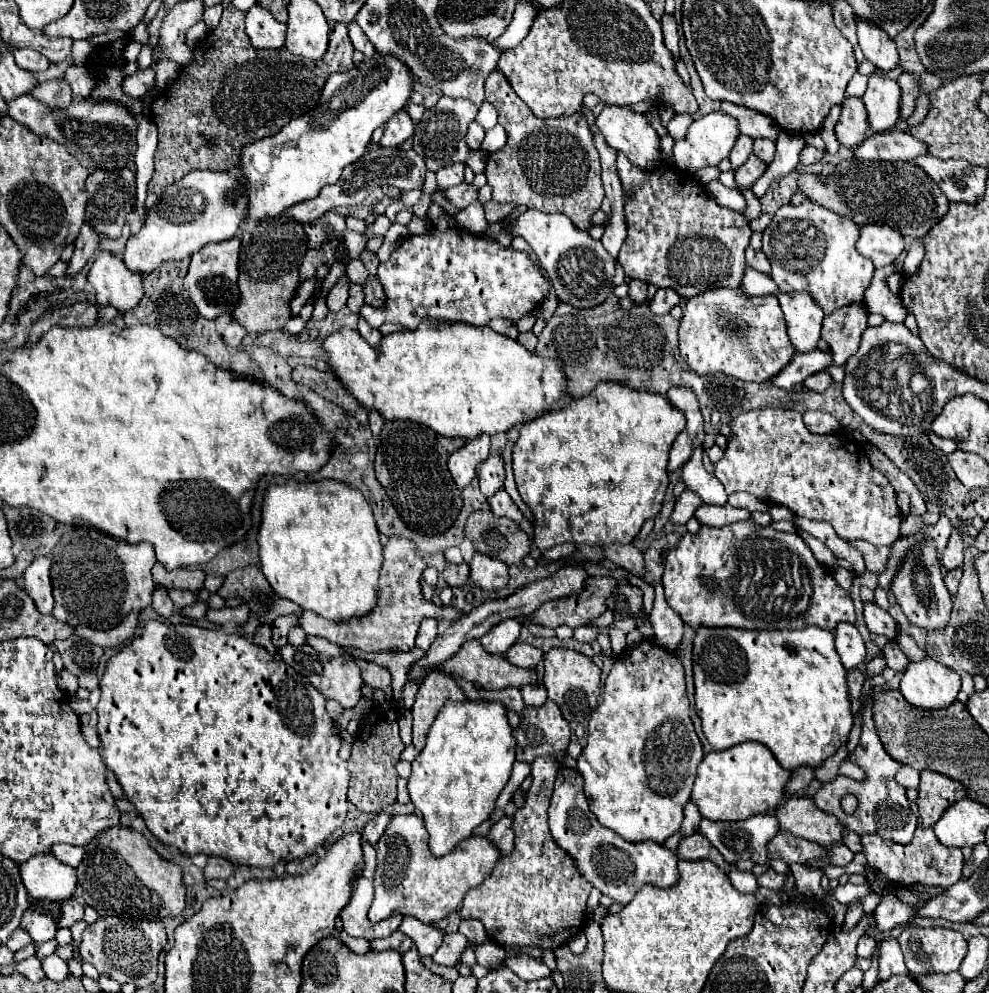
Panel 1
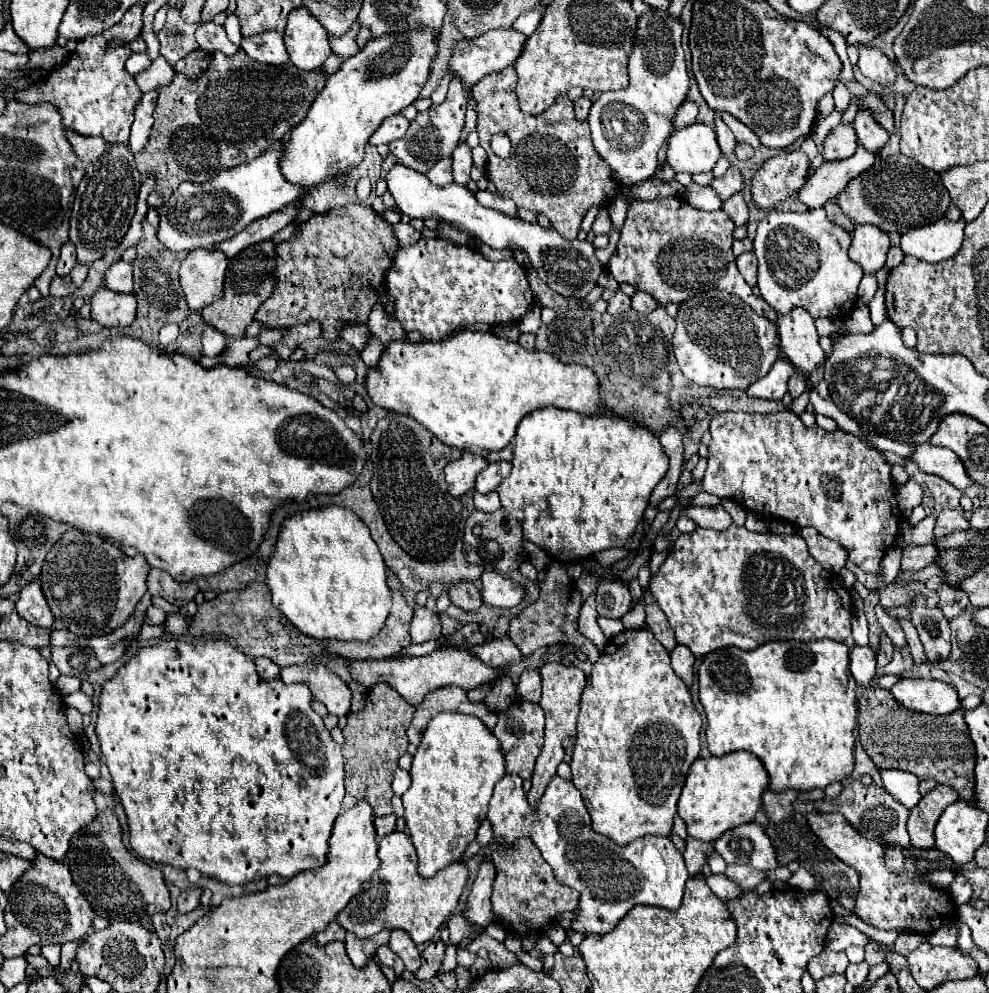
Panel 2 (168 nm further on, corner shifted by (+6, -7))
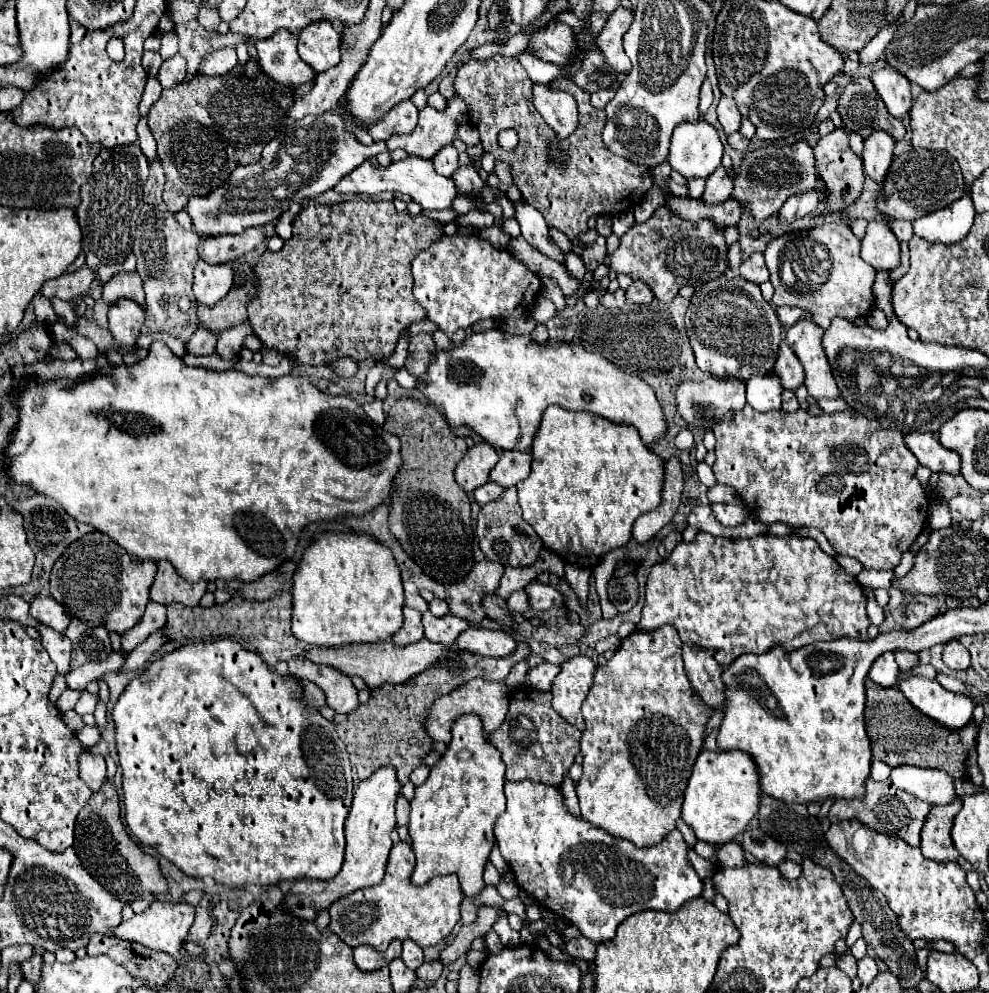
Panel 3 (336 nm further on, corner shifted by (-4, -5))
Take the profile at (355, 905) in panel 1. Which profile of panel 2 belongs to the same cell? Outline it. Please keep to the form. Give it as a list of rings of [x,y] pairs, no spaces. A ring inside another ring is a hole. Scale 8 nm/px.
[[[388,929],[380,931],[378,935],[370,937],[370,939],[360,939],[354,933],[346,933],[346,953],[348,953],[350,961],[356,967],[362,967],[362,965],[366,965],[370,961],[370,957],[376,953],[376,949],[380,945],[388,943],[388,937],[390,937]]]

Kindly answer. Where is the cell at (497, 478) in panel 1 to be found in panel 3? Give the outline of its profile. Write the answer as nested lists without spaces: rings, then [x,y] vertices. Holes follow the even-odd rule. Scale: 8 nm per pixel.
[[[504,451],[494,469],[490,471],[490,479],[502,487],[512,487],[530,475],[530,465],[532,465],[530,453]]]

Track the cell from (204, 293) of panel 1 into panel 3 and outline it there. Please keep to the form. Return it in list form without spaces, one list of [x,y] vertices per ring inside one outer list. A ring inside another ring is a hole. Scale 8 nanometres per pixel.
[[[200,259],[194,267],[194,285],[192,285],[196,301],[208,307],[218,303],[230,291],[232,277],[234,277],[234,271],[230,263],[208,265]]]

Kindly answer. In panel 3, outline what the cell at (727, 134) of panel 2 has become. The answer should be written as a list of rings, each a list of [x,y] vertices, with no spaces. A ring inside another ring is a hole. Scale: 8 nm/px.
[[[722,95],[720,101],[718,101],[716,111],[718,111],[718,121],[720,121],[720,125],[722,125],[722,129],[724,129],[726,135],[738,131],[742,115],[740,115],[740,111],[736,107],[736,101],[732,97],[724,97]]]

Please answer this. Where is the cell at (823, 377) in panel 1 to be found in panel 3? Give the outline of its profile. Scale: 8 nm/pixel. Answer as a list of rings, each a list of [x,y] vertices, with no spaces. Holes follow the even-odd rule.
[[[786,341],[780,343],[780,351],[778,351],[778,359],[774,363],[772,373],[780,379],[784,389],[792,389],[796,391],[802,383],[804,383],[804,375],[802,375],[802,365],[798,361],[798,357],[794,355],[794,351],[786,345]]]

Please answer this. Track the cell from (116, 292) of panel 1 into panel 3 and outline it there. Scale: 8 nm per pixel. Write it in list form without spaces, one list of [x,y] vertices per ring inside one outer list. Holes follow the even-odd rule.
[[[122,299],[108,311],[108,325],[116,345],[134,347],[140,335],[140,327],[144,323],[144,309],[138,303]]]

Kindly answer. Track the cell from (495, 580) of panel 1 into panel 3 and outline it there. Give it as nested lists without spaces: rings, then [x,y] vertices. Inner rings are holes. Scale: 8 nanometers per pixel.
[[[538,581],[526,585],[526,593],[530,597],[530,605],[534,611],[548,611],[552,607],[560,609],[566,603],[566,597],[558,589],[554,589],[552,585],[542,585]]]

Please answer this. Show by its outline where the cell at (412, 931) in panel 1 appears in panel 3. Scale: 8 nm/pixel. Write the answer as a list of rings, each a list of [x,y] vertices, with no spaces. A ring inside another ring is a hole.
[[[404,941],[404,945],[402,945],[404,949],[402,949],[402,961],[406,963],[406,967],[408,969],[412,969],[412,971],[416,971],[422,963],[424,963],[424,955],[422,955],[422,949],[414,943],[414,941]]]

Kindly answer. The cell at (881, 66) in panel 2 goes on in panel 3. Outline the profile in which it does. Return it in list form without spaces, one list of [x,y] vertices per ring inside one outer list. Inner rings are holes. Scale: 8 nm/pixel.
[[[884,65],[872,75],[872,83],[892,117],[902,119],[910,111],[912,107],[910,81],[904,75],[898,75],[898,71]]]

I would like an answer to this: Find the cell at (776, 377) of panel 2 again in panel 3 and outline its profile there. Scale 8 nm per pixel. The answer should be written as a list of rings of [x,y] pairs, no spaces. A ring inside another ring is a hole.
[[[774,375],[750,377],[746,381],[746,401],[756,411],[778,411],[782,403],[782,385]]]

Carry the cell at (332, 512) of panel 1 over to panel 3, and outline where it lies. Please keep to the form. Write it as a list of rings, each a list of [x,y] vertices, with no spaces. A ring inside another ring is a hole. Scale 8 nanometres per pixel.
[[[318,533],[294,575],[292,633],[310,645],[388,641],[402,627],[404,589],[398,565],[370,535]]]

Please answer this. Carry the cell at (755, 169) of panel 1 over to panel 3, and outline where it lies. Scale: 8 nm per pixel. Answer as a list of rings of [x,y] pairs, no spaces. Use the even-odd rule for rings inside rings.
[[[718,167],[708,179],[706,179],[706,189],[702,195],[702,201],[708,205],[716,205],[722,203],[730,197],[730,191],[734,187],[734,177],[732,171],[726,167]]]

